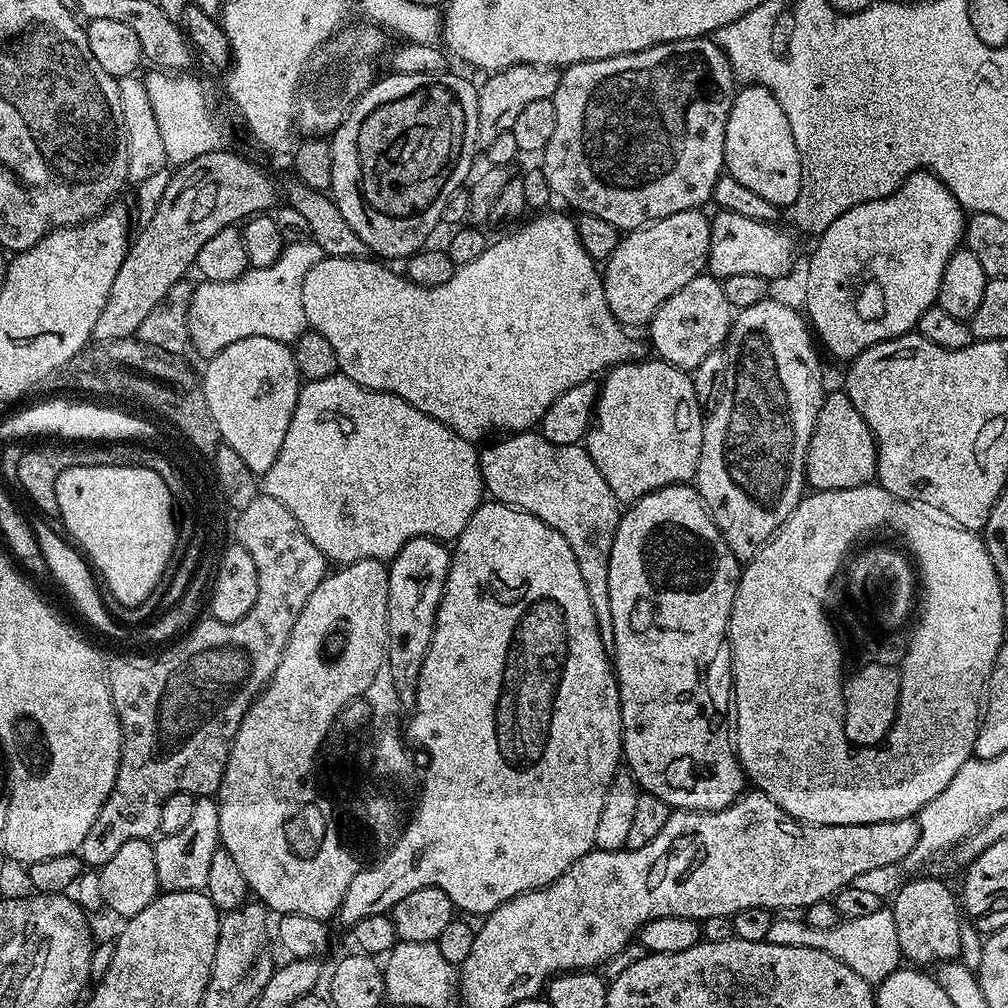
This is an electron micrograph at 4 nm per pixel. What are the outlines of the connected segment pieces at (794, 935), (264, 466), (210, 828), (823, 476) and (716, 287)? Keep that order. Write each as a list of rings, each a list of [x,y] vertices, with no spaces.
[[[881,906],[874,914],[865,914],[853,920],[841,919],[839,924],[830,930],[814,930],[803,919],[791,920],[791,915],[777,915],[770,922],[770,934],[767,941],[774,946],[802,946],[826,950],[826,954],[834,954],[838,962],[846,962],[854,974],[862,974],[868,983],[878,986],[887,976],[894,974],[901,967],[902,957],[898,946],[898,926],[894,926],[894,914],[887,907]]]
[[[251,336],[230,342],[226,350],[211,357],[205,364],[208,365],[202,371],[202,383],[206,406],[210,406],[210,415],[214,418],[214,426],[218,426],[222,444],[233,449],[257,478],[263,477],[270,466],[274,466],[274,458],[278,458],[282,442],[286,442],[286,430],[290,430],[290,422],[296,418],[302,381],[291,347],[283,340]]]
[[[202,796],[194,802],[190,823],[178,834],[160,836],[154,844],[154,866],[158,866],[158,882],[164,892],[199,892],[207,889],[210,858],[221,847],[218,826],[218,803],[213,797]]]
[[[829,391],[824,397],[822,406],[816,415],[814,430],[806,450],[804,478],[809,489],[821,492],[857,488],[876,480],[876,439],[872,437],[870,426],[866,426],[862,414],[858,414],[858,410],[854,410],[854,402],[850,402],[847,391]]]
[[[701,274],[690,282],[686,282],[686,286],[682,286],[682,290],[678,290],[678,294],[670,294],[670,298],[666,298],[666,302],[662,302],[662,306],[658,306],[646,331],[648,331],[649,338],[652,339],[652,348],[656,351],[653,353],[659,359],[673,364],[676,368],[694,370],[698,366],[698,362],[702,362],[702,358],[706,358],[706,354],[710,354],[727,341],[733,319],[734,309],[730,306],[730,302],[726,302],[726,290],[723,283],[711,274]]]

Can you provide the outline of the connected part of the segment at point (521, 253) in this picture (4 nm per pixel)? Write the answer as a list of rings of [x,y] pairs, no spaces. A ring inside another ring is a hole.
[[[552,211],[533,215],[536,217],[529,224],[521,223],[512,230],[517,232],[509,231],[504,234],[509,236],[504,236],[501,240],[493,239],[488,248],[482,250],[482,255],[474,258],[474,262],[459,265],[450,282],[442,282],[442,286],[433,288],[418,286],[408,279],[407,275],[400,273],[399,276],[398,273],[391,272],[387,263],[376,258],[325,256],[317,264],[310,266],[310,274],[306,274],[302,282],[302,310],[306,310],[308,328],[323,334],[330,341],[330,346],[338,357],[341,373],[370,391],[388,392],[391,396],[410,402],[415,408],[422,410],[422,414],[442,422],[466,440],[479,441],[479,436],[484,436],[487,432],[511,434],[535,429],[554,402],[554,398],[566,394],[570,386],[589,383],[596,378],[592,376],[599,377],[605,370],[611,370],[618,364],[626,364],[629,360],[642,360],[646,356],[646,348],[644,352],[642,345],[632,344],[631,338],[624,333],[627,331],[614,318],[610,306],[606,306],[603,275],[598,271],[597,261],[592,260],[590,254],[586,254],[586,246],[580,241],[580,232],[576,228],[576,220]]]

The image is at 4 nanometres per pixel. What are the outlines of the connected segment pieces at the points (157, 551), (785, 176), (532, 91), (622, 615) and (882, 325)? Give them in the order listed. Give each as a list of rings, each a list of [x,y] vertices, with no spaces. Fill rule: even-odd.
[[[74,466],[62,470],[56,479],[56,511],[58,520],[64,523],[63,531],[75,541],[102,583],[128,607],[137,608],[146,602],[170,559],[178,527],[178,516],[172,513],[172,506],[174,499],[171,490],[149,468]]]
[[[749,84],[737,91],[726,122],[724,166],[727,175],[754,190],[758,198],[766,198],[766,202],[775,204],[777,209],[787,209],[798,198],[802,186],[798,146],[794,146],[794,134],[790,134],[786,114],[782,114],[782,106],[778,106],[778,98],[774,98],[770,90]]]
[[[515,64],[504,68],[501,72],[493,72],[487,77],[488,81],[479,85],[478,98],[478,134],[479,143],[487,146],[498,138],[498,134],[512,131],[518,114],[522,114],[530,102],[550,100],[558,90],[561,69],[547,64]]]
[[[691,483],[671,484],[665,488],[654,490],[646,494],[641,500],[635,501],[632,508],[623,513],[620,525],[614,538],[614,546],[610,550],[610,614],[614,614],[614,671],[616,673],[616,685],[620,688],[620,713],[622,714],[622,730],[624,731],[624,747],[622,760],[627,771],[631,772],[641,789],[666,802],[673,810],[686,812],[717,812],[723,808],[729,808],[735,802],[741,792],[746,788],[746,777],[740,759],[736,757],[733,741],[720,729],[716,721],[716,704],[708,693],[708,684],[704,681],[704,675],[712,664],[712,659],[723,649],[728,634],[728,619],[730,610],[734,606],[734,594],[740,581],[742,571],[741,561],[726,546],[718,526],[712,521],[712,515],[704,505],[703,498]]]
[[[927,170],[910,174],[906,178],[906,182],[902,182],[902,186],[898,186],[898,190],[894,190],[894,194],[881,200],[862,202],[862,206],[854,206],[854,210],[846,210],[846,214],[842,214],[842,218],[834,218],[834,222],[830,222],[830,226],[826,226],[826,230],[815,241],[816,249],[813,250],[812,257],[808,260],[808,277],[804,280],[805,309],[803,308],[803,311],[806,313],[806,320],[818,337],[822,348],[822,343],[824,343],[825,349],[823,348],[823,351],[825,353],[828,351],[836,360],[851,362],[855,360],[859,352],[865,352],[870,346],[874,346],[878,342],[886,342],[890,338],[904,336],[913,331],[918,318],[922,318],[922,314],[926,314],[926,310],[930,310],[936,304],[938,290],[942,286],[942,270],[946,270],[946,262],[955,254],[956,249],[961,247],[965,223],[965,209],[961,208],[954,198],[954,194],[950,194],[948,187],[934,173]]]

